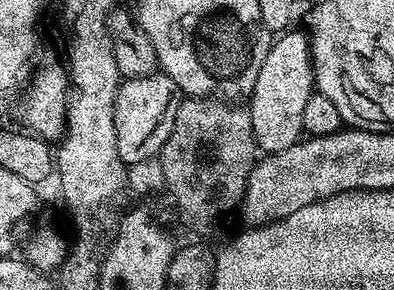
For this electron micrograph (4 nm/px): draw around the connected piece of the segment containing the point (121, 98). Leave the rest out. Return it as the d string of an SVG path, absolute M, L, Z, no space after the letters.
M157 70L142 78L124 80L121 83L114 102L114 125L118 140L118 154L124 164L129 166L159 157L166 138L170 138L170 130L174 130L174 118L178 114L181 99L180 87L176 85L174 78L170 78L162 70Z

